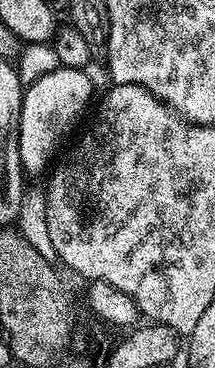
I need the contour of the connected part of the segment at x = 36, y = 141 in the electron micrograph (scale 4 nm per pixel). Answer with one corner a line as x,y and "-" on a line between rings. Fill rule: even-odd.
59,66
55,71
45,73
39,80
25,87
18,133
20,165
28,176
39,175
52,166
53,160
60,154
59,146
72,138
71,130
78,125
79,118
87,111
87,106
88,111
92,106
91,79
87,73
77,67

